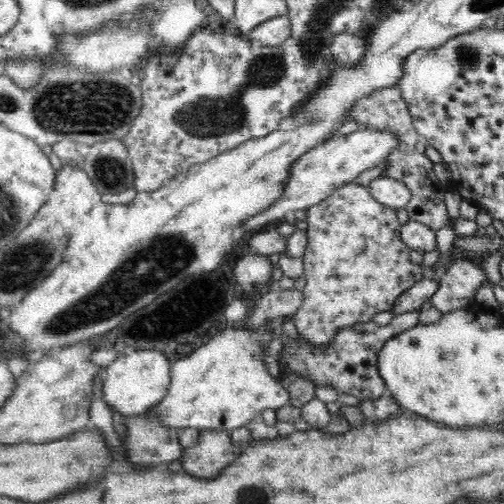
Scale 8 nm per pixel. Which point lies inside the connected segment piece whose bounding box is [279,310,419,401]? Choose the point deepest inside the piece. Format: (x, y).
(349, 362)

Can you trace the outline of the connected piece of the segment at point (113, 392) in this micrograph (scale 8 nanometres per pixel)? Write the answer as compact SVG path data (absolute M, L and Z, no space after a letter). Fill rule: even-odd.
M136 350L127 356L119 356L104 369L102 386L104 400L111 412L116 410L127 416L136 416L150 411L167 394L170 386L170 366L172 360L160 350Z

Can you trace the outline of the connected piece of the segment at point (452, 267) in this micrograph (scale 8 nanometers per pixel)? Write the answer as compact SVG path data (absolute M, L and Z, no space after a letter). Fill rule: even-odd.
M470 260L450 263L438 279L438 290L431 296L431 301L443 314L474 305L477 290L484 283L490 284L484 268Z

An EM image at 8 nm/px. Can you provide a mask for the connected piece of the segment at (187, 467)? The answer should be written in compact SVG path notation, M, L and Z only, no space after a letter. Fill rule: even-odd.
M200 430L198 442L186 447L181 455L183 472L198 478L218 478L220 472L236 460L238 449L231 441L229 431Z

